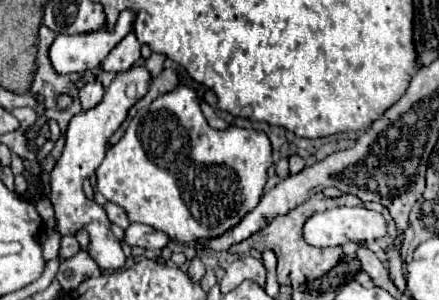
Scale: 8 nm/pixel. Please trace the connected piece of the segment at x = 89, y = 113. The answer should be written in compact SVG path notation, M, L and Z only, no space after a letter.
M133 66L131 70L117 74L115 80L109 84L109 88L105 90L103 100L97 106L89 110L81 110L79 114L71 118L67 134L65 134L63 156L57 160L51 172L51 196L49 198L55 208L57 230L65 236L65 234L75 234L79 228L85 228L91 238L87 252L99 264L101 270L121 270L125 266L125 254L121 250L119 240L109 230L111 222L105 210L83 194L81 184L85 178L95 174L95 170L99 168L107 152L107 140L123 124L129 108L145 96L145 92L149 90L149 82L151 82L151 74L145 66Z

